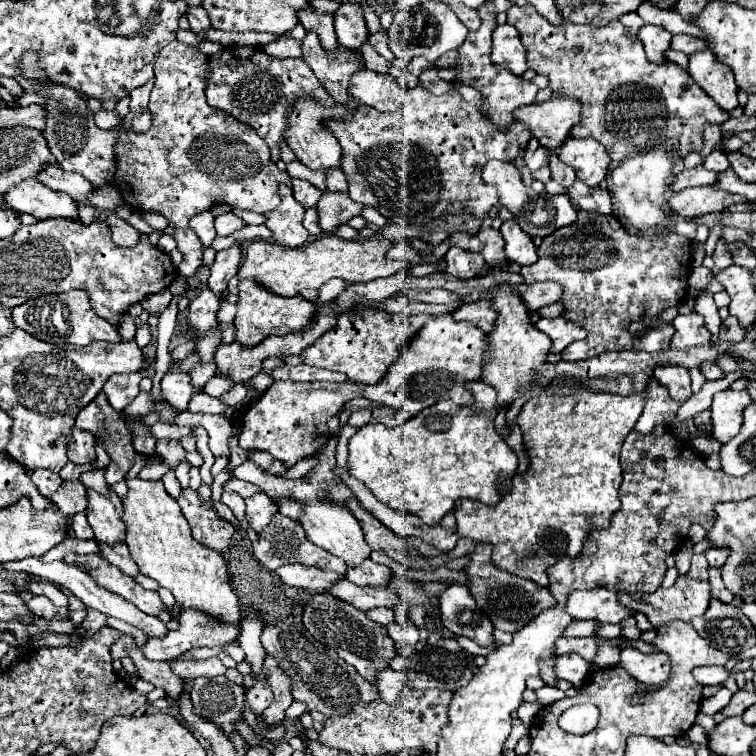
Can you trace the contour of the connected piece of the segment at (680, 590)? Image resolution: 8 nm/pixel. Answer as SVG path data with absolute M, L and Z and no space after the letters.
M680 575L668 589L658 587L654 593L646 593L642 601L634 601L630 595L618 593L622 605L644 613L654 627L672 619L690 621L692 617L702 615L708 609L710 597L708 581L696 581L686 575Z

